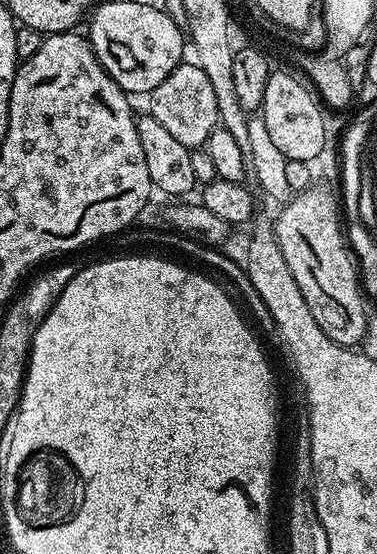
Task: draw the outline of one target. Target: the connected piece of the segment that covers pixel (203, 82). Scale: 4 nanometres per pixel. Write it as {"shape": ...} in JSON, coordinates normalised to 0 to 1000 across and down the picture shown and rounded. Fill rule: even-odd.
{"shape":[[[483,110],[459,132],[393,171],[393,204],[501,271],[533,267],[581,224],[578,186],[557,143],[515,110]]]}

